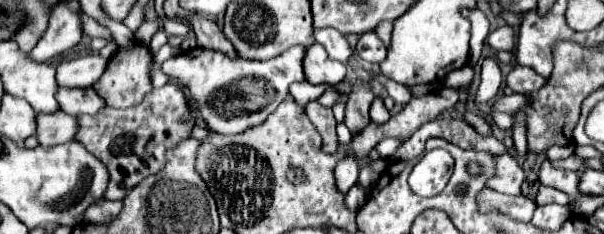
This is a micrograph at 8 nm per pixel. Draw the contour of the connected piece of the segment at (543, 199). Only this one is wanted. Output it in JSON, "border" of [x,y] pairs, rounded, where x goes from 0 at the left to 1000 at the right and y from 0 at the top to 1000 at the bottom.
{"border":[[[896,799],[889,825],[889,876],[906,876],[906,868],[925,868],[925,876],[942,876],[945,842],[925,808],[916,799]]]}

